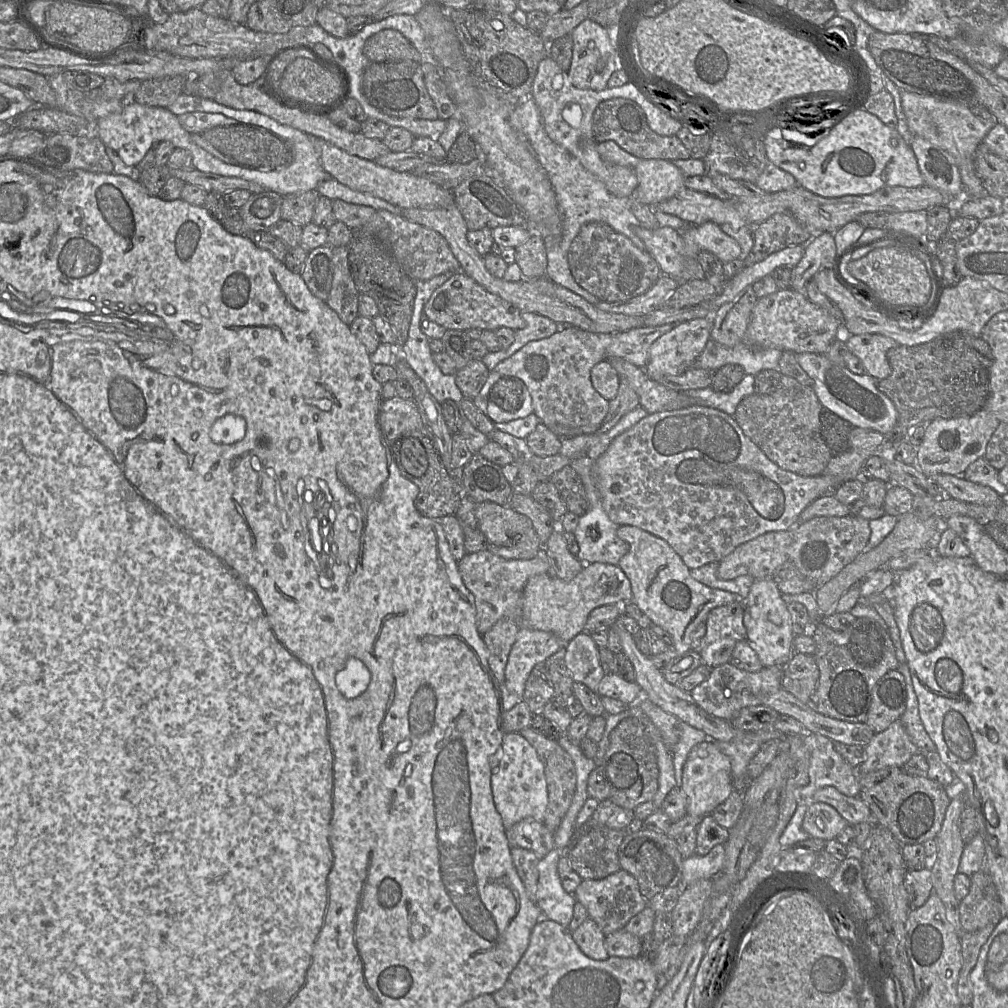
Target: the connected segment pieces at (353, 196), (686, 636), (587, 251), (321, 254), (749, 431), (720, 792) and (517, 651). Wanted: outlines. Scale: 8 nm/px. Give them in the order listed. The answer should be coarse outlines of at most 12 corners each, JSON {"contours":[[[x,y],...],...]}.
{"contours":[[[332,177],[316,190],[330,200],[385,209],[400,216],[401,207],[369,193],[352,190]],[[631,525],[618,567],[678,655],[735,593],[693,579],[665,540]],[[609,225],[581,226],[573,278],[604,302],[625,302],[662,275]],[[332,248],[309,251],[300,275],[326,301],[333,280]],[[782,375],[733,417],[781,469],[817,476],[832,458],[812,387]],[[715,741],[684,764],[687,814],[704,817],[734,791],[730,759]],[[520,628],[501,684],[504,711],[524,701],[533,667],[562,642]]]}

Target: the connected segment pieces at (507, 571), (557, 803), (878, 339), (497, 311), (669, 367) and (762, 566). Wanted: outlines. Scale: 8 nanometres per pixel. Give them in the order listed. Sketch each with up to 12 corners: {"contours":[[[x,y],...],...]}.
{"contours":[[[543,545],[528,560],[485,549],[458,570],[474,596],[477,630],[519,626],[524,587],[550,573]],[[533,728],[519,733],[544,764],[543,824],[555,833],[576,792],[576,769],[557,741]],[[876,333],[852,335],[846,348],[876,380],[891,374],[887,353],[898,345]],[[463,271],[432,293],[423,314],[446,330],[515,331],[511,303]],[[712,315],[678,323],[650,347],[652,380],[690,368],[710,339]],[[792,529],[767,532],[718,562],[717,576],[770,579],[788,561]]]}

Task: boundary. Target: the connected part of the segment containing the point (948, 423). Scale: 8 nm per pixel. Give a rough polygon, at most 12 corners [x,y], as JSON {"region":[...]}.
{"region":[[986,409],[929,422],[916,466],[962,476],[999,419]]}

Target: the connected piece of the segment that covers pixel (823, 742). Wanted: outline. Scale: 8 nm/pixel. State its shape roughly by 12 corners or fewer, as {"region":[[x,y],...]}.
{"region":[[805,733],[809,783],[799,802],[823,787],[859,797],[859,775],[833,741]]}

